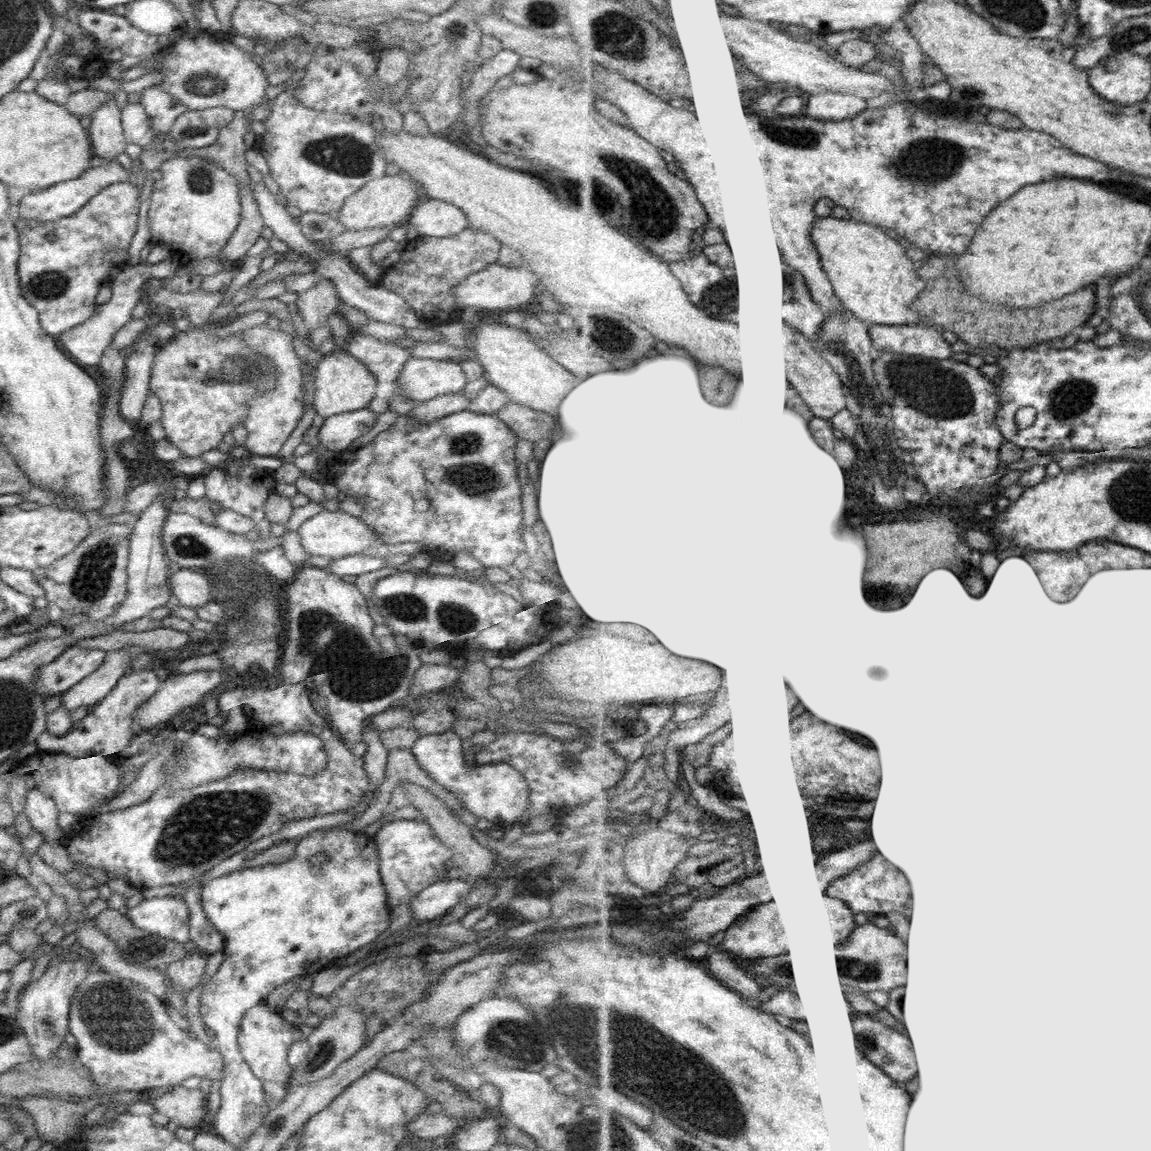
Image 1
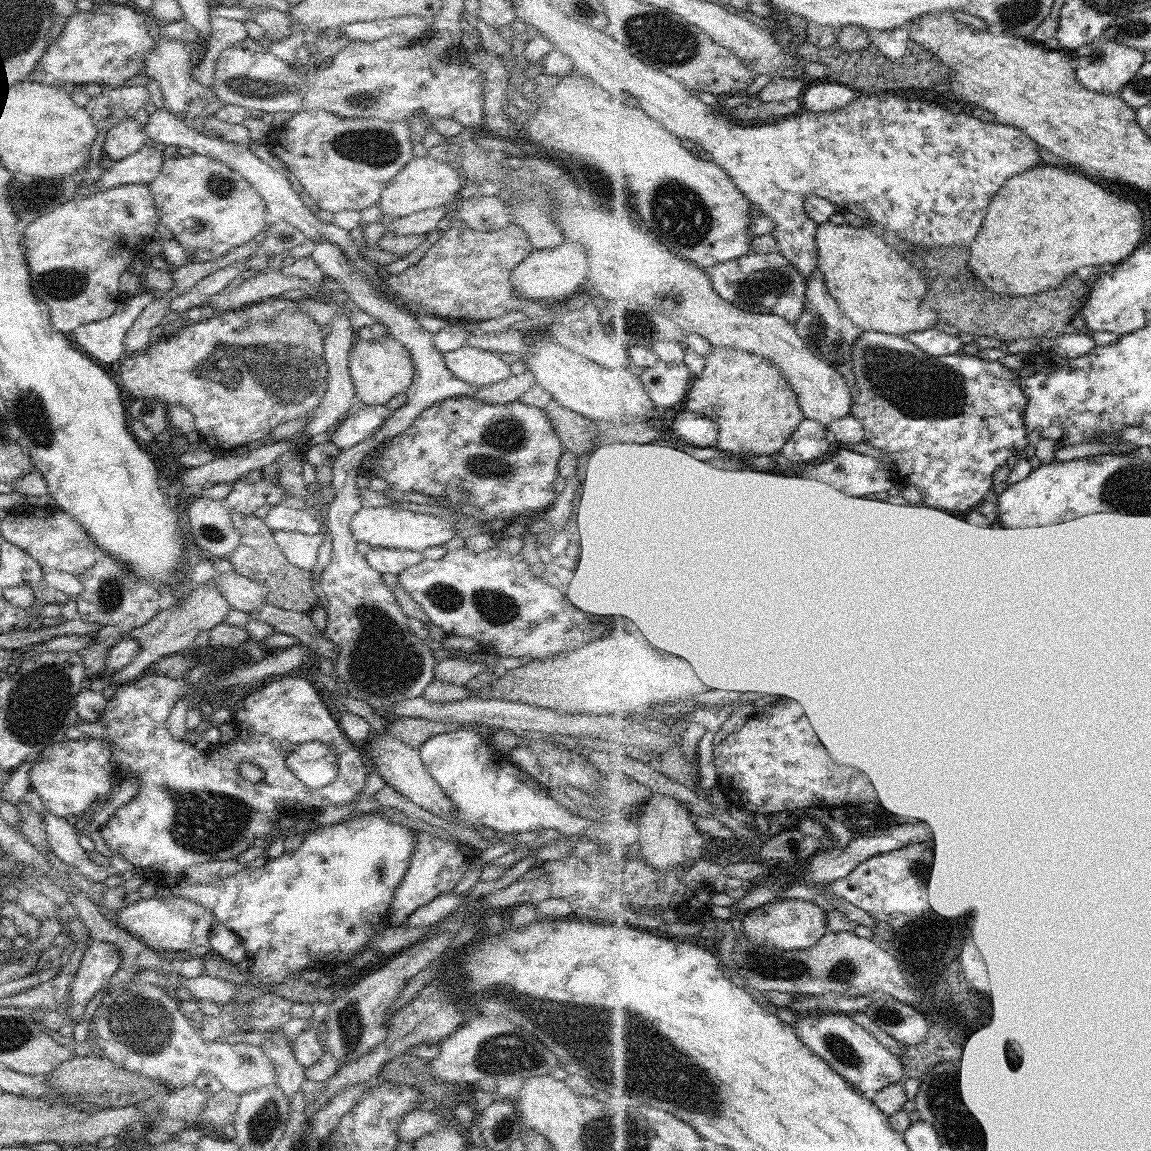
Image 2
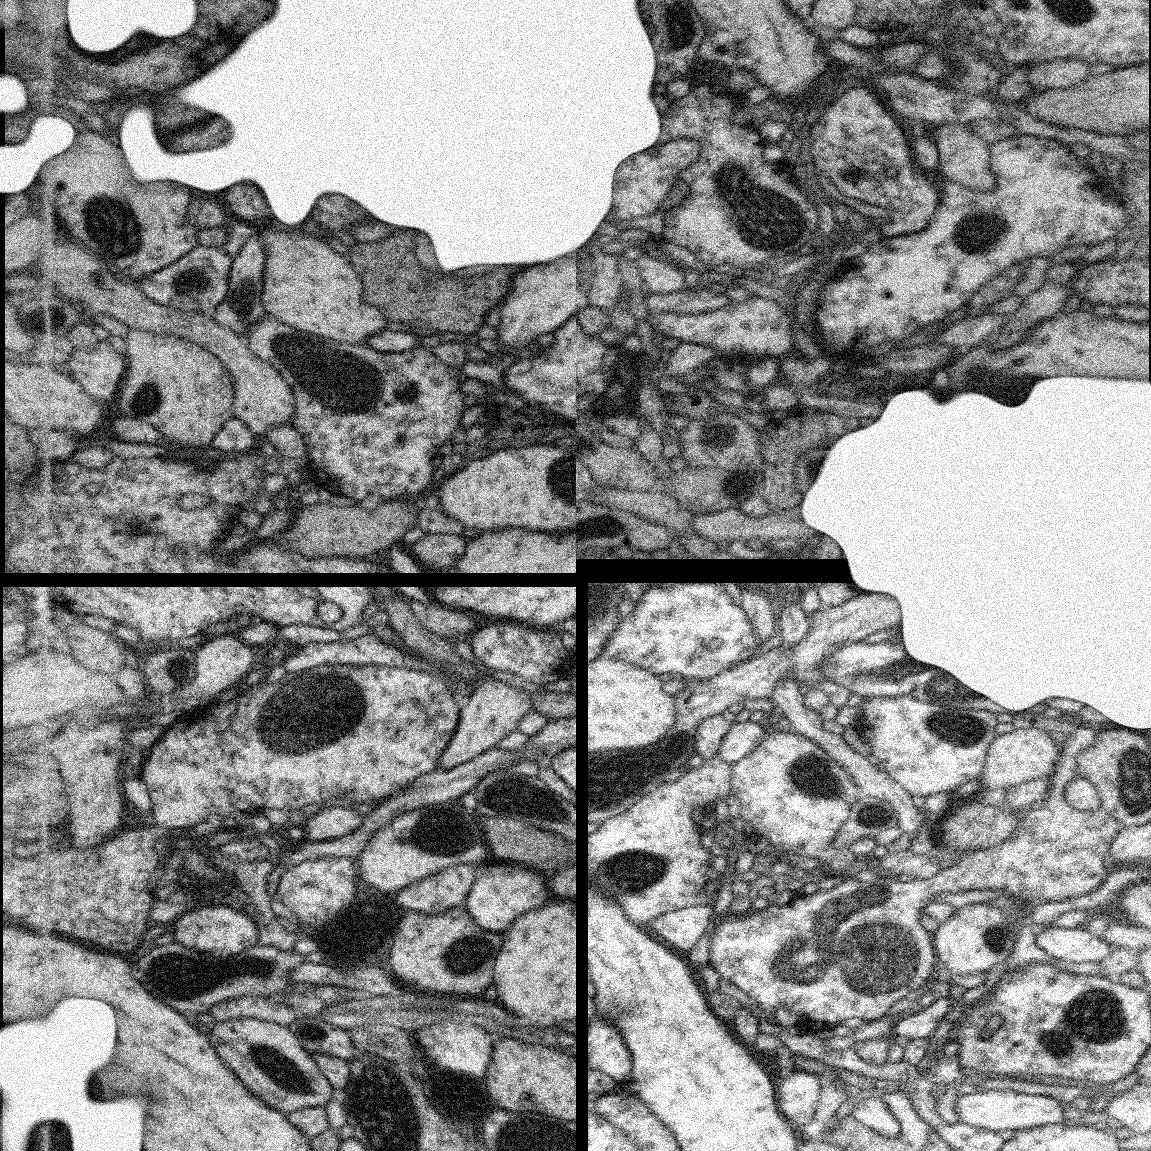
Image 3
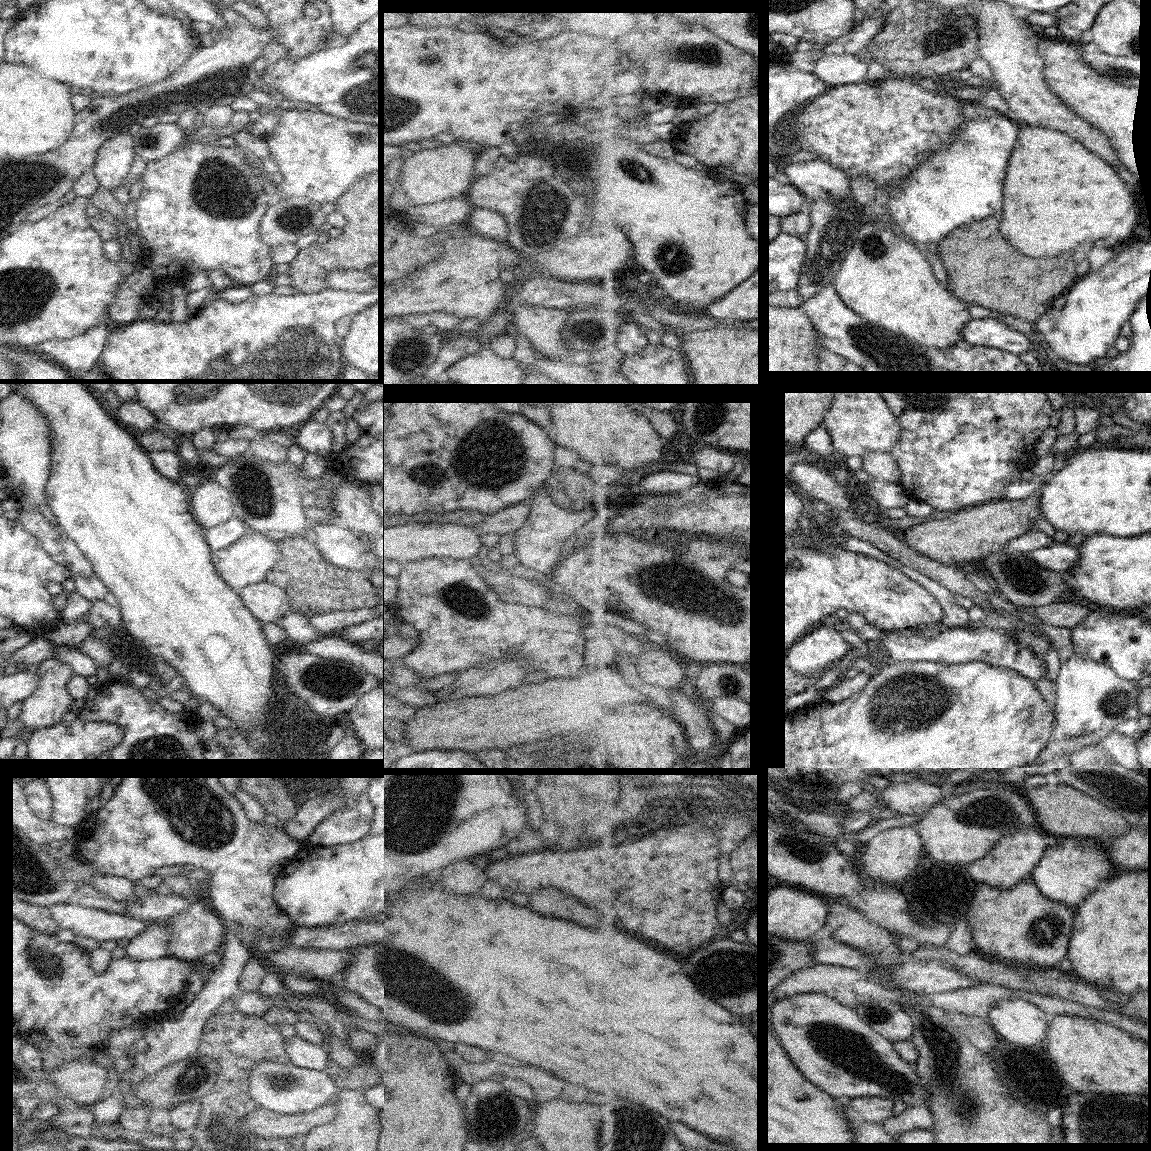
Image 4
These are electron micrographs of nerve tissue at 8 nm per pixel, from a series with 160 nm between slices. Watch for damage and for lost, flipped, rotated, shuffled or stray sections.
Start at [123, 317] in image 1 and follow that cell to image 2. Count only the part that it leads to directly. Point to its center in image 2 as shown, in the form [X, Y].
[102, 341]

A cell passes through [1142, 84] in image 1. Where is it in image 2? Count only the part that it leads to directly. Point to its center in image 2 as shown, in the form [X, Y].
[1107, 70]

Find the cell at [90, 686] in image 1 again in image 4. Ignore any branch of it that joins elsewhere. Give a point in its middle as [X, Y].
[244, 563]

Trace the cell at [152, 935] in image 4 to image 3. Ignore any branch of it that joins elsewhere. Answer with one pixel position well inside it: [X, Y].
[685, 358]

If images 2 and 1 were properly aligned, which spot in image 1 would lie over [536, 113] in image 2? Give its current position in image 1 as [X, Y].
[505, 118]

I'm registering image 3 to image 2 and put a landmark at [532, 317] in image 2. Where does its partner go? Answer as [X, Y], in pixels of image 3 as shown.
[1119, 900]

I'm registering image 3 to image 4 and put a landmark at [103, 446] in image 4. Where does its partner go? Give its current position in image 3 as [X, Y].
[692, 1038]

